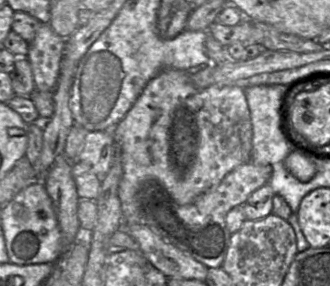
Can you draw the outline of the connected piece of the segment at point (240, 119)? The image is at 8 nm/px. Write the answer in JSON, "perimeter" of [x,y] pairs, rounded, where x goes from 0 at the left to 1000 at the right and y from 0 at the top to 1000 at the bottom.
{"perimeter":[[[527,238],[485,248],[442,294],[373,416],[339,448],[373,587],[358,654],[373,783],[427,780],[418,675],[439,633],[479,633],[536,713],[561,717],[658,654],[691,605],[761,559],[764,434],[742,308],[661,297],[600,308],[579,280],[579,252]]]}

